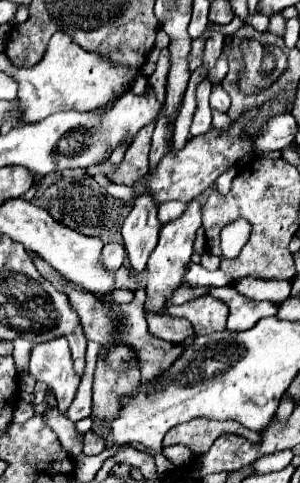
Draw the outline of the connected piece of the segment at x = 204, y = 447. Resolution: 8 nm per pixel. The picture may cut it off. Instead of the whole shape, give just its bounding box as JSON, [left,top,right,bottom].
[162,419,260,459]

